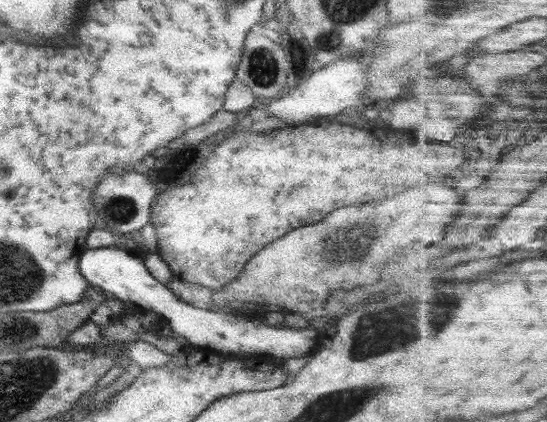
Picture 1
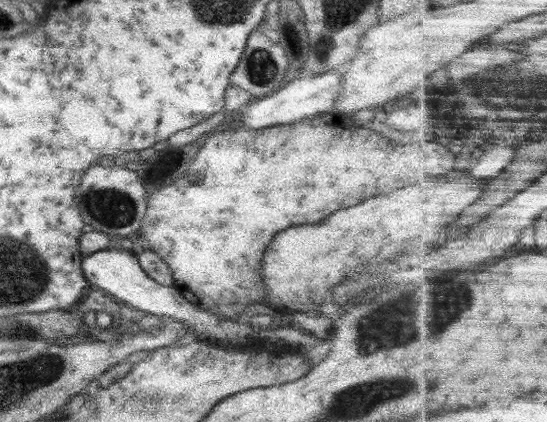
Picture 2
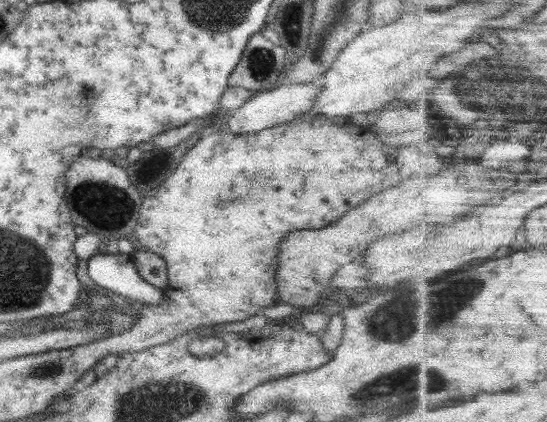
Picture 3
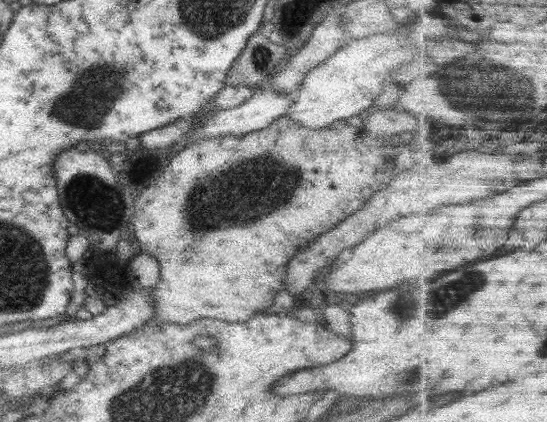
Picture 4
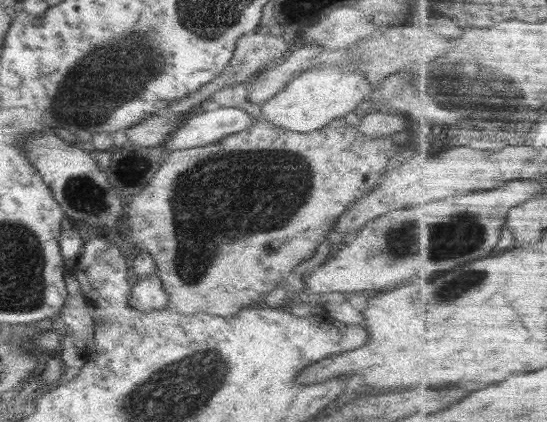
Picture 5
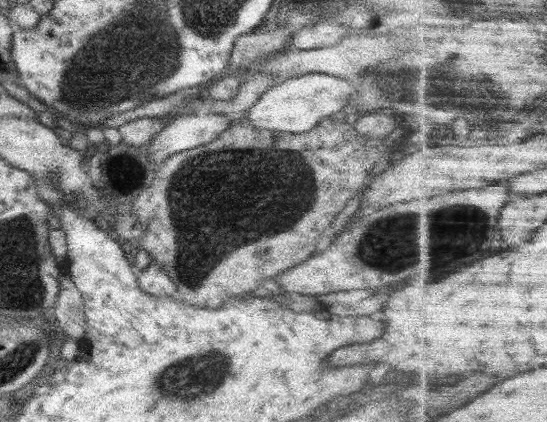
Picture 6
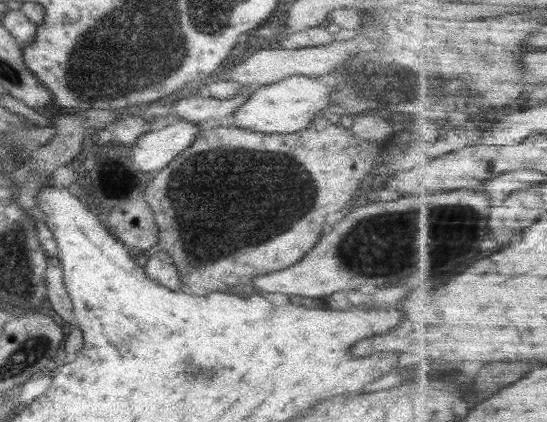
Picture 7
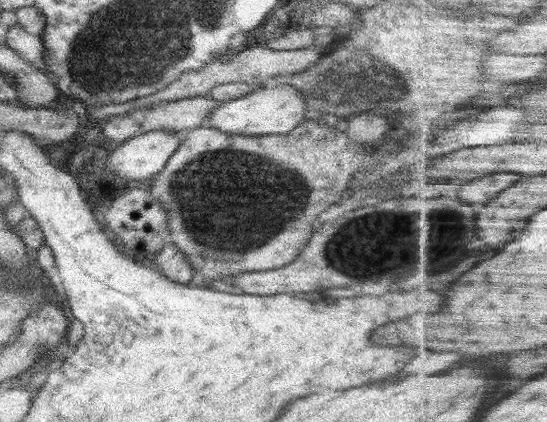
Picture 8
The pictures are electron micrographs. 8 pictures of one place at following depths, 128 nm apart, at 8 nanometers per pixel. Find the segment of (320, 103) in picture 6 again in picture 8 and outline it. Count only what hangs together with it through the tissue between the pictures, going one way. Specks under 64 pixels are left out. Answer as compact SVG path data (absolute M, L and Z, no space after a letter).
M288 83L274 88L260 86L240 98L222 102L209 116L212 126L232 136L258 136L288 134L305 120L306 107L302 93Z

